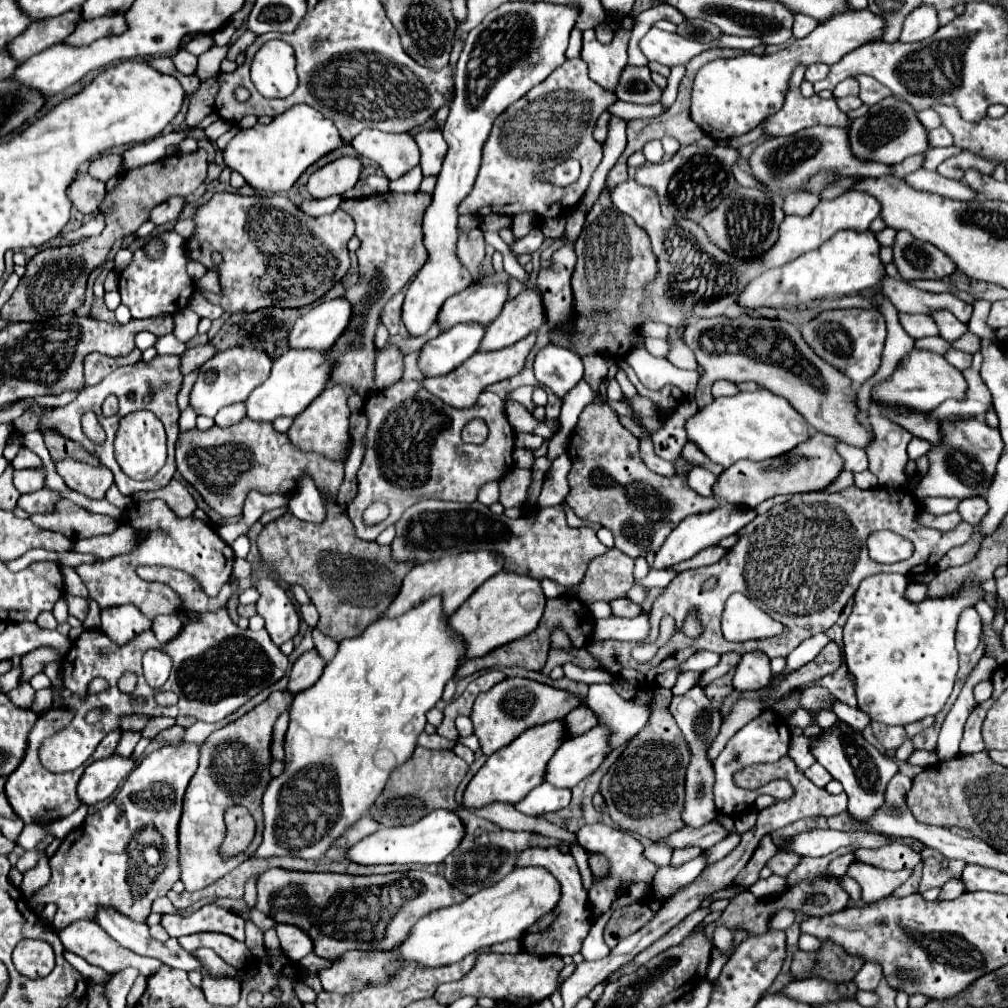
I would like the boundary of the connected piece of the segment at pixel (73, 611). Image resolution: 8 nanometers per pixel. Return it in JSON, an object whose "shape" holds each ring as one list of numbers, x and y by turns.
{"shape":[[65,595,67,599,67,607,69,607,69,615,77,617,79,621,85,621,87,617,87,601,81,597,73,597,73,595]]}

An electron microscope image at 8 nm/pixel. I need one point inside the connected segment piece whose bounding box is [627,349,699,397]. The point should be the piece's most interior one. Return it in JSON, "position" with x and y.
{"position":[654,372]}

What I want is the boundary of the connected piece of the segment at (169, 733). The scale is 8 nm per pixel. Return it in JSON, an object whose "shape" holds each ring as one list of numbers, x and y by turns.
{"shape":[[175,725,175,727,167,729,167,731,163,731,163,733,159,735,159,739,169,741,169,745,177,745,177,743,181,743,181,741,183,741,183,737,185,737,185,729,183,729,183,727,179,727,179,725]]}

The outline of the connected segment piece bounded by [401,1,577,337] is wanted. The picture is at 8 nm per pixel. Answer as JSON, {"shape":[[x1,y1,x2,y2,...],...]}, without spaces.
{"shape":[[545,1,503,3,467,35,455,69,455,99,443,125,443,137,449,145,449,153,437,179,433,203,425,211,423,219,429,259,421,267,415,281,409,285,401,313,401,319,411,337,425,335,435,323,441,303,445,303,449,295,455,295,457,291,471,285,469,271,461,267,455,255,455,243,459,235,457,205,467,197,475,183,481,163,481,149,491,133,495,119,565,61,567,39,575,27,575,19,577,7,571,5,565,7]]}

